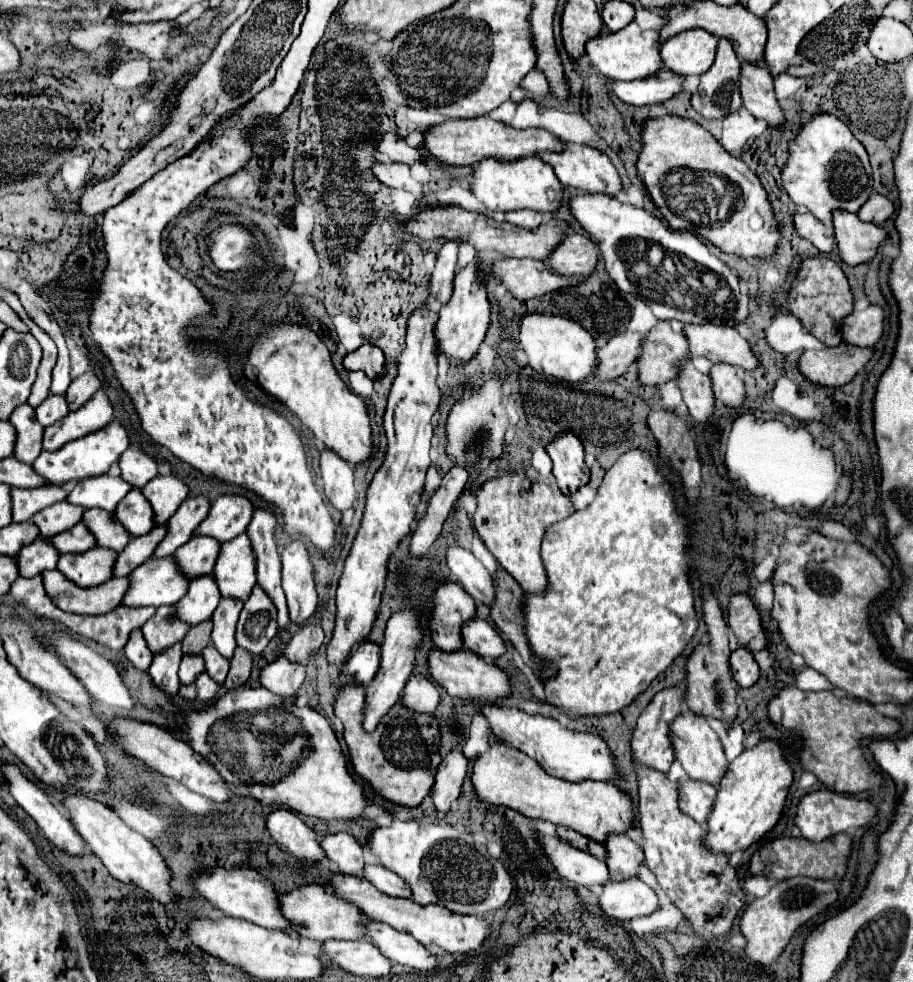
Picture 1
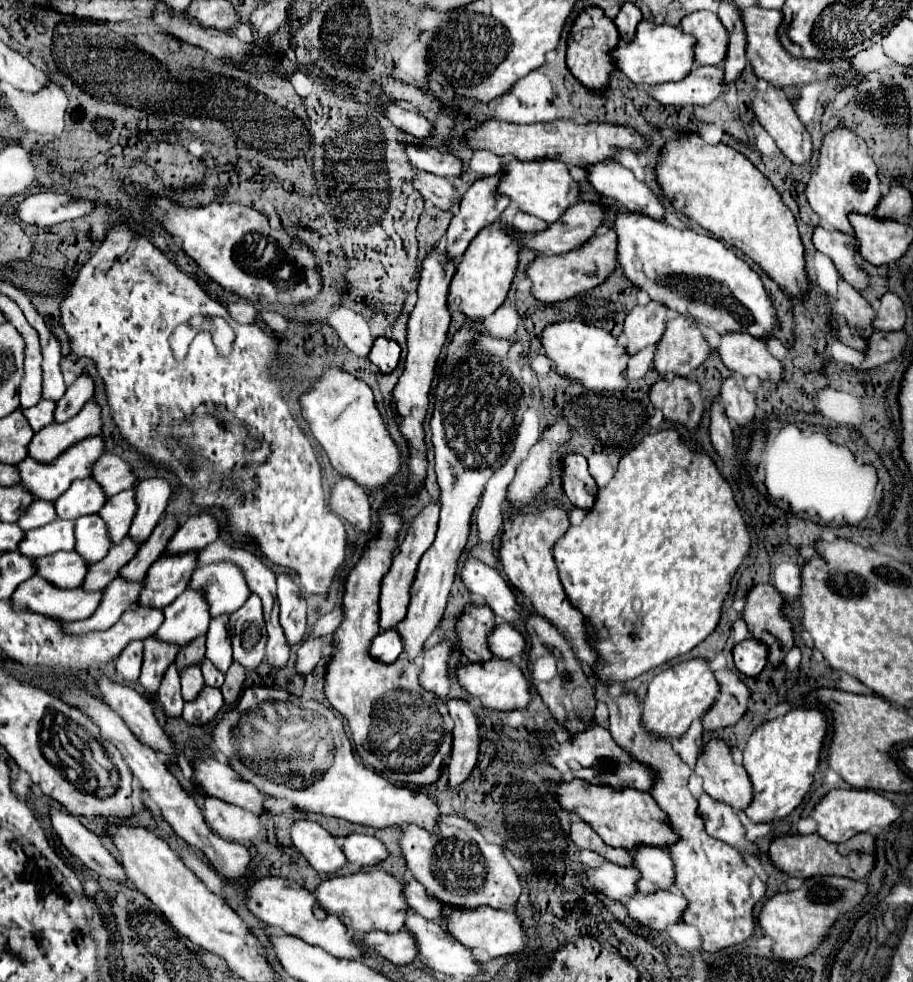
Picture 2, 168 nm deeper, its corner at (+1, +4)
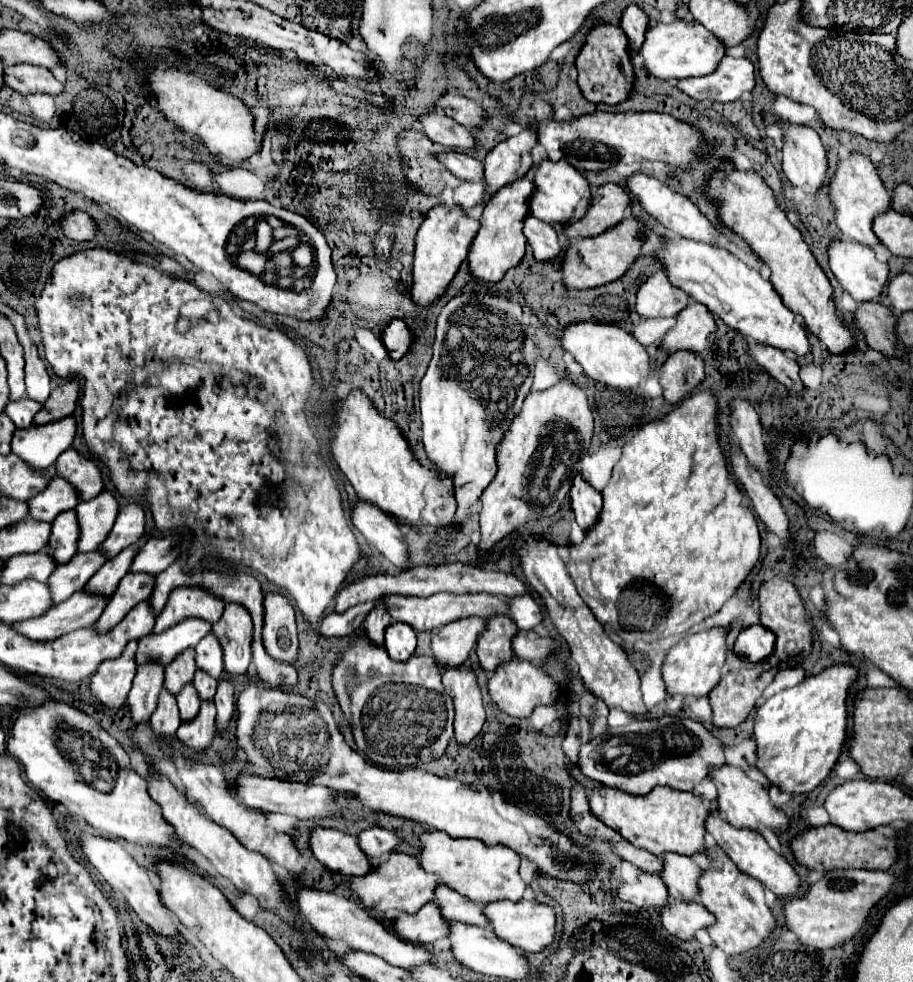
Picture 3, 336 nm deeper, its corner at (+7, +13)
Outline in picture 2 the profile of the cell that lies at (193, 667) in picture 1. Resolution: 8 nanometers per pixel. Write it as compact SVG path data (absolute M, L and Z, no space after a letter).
M191 665L185 671L181 671L181 687L183 687L183 699L191 701L195 699L195 695L199 695L199 691L203 689L203 675L201 675L201 667L199 665Z

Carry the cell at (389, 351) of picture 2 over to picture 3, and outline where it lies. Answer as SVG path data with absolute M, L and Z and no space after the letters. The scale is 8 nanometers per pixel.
M399 318L391 320L391 324L383 330L383 342L385 342L385 346L389 350L389 356L393 360L403 358L409 352L413 340L415 340L415 334Z

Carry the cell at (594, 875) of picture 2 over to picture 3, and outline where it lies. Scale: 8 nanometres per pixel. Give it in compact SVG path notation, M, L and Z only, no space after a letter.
M647 872L639 876L637 884L623 884L619 888L619 898L653 912L661 912L661 908L669 904L669 892L661 876Z

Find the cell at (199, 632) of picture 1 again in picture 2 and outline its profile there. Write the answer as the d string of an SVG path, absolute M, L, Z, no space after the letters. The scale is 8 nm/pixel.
M199 635L195 637L191 643L187 643L185 647L181 647L181 651L177 653L177 659L175 659L175 665L177 669L185 669L189 665L195 665L195 663L201 663L205 657L205 635Z

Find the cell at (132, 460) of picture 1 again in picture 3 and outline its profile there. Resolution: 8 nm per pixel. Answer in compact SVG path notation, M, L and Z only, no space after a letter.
M67 448L55 462L57 476L65 476L69 484L77 490L79 502L95 498L103 490L103 478L95 462L85 460L73 448Z

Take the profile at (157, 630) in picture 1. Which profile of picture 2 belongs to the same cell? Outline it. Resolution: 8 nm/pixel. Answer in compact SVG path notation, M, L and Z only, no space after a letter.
M149 635L147 639L143 639L143 645L145 645L145 651L143 651L145 659L143 659L139 681L147 693L155 693L161 683L163 671L175 661L179 647L173 643L163 643L155 635Z

